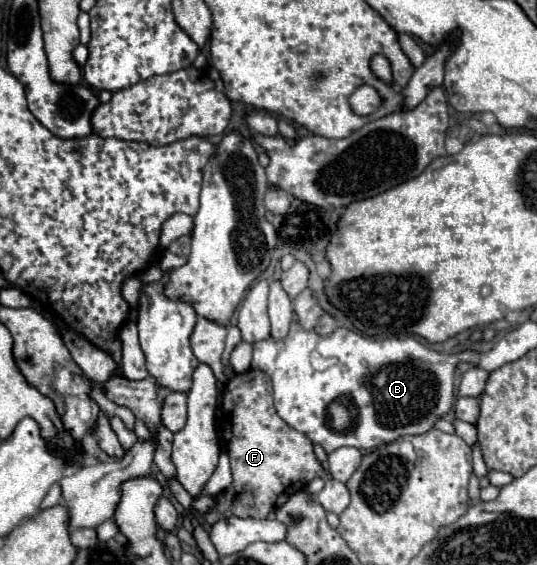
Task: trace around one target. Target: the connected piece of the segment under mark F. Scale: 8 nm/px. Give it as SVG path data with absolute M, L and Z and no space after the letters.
M251 369L229 379L223 395L223 441L231 459L233 485L217 495L215 507L205 513L207 523L227 517L265 519L279 505L311 479L323 475L323 467L313 453L313 443L299 431L291 429L273 407L273 391L263 371Z

